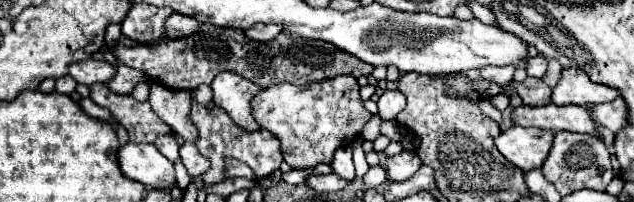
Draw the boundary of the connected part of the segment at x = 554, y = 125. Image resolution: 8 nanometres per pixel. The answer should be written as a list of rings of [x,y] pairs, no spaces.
[[[521,105],[513,113],[513,123],[521,127],[539,127],[549,131],[579,131],[579,133],[597,133],[595,123],[591,121],[585,107],[577,105],[545,105],[545,107],[527,107]]]

